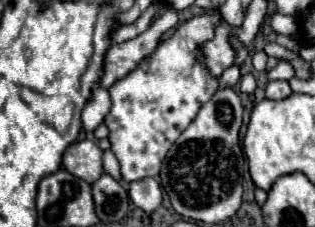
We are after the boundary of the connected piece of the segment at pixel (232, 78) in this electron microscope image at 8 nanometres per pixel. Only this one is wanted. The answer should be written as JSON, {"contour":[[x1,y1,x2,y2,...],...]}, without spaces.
{"contour":[[237,65,229,67,223,72,219,79,219,89,234,87,241,77,240,69]]}

